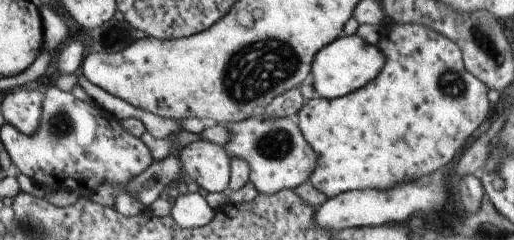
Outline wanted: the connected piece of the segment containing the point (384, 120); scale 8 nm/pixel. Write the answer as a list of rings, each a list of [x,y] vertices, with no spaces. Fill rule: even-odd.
[[[418,23],[394,24],[389,29],[386,38],[379,38],[375,44],[385,56],[384,64],[366,86],[332,100],[308,99],[297,112],[299,131],[320,154],[320,166],[307,180],[326,198],[348,191],[391,189],[442,168],[491,110],[486,99],[487,86],[466,72],[455,42]]]

